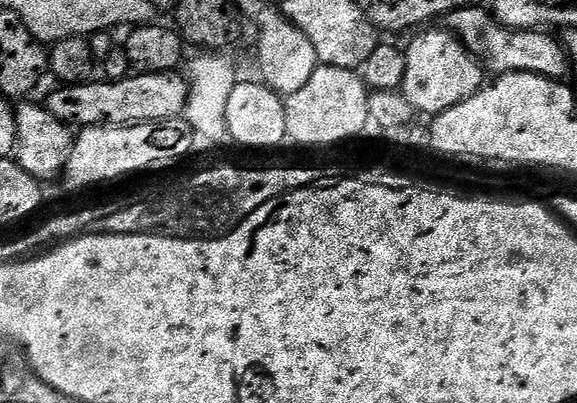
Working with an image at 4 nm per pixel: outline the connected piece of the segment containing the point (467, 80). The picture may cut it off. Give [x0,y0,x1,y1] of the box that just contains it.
[402,29,486,115]

